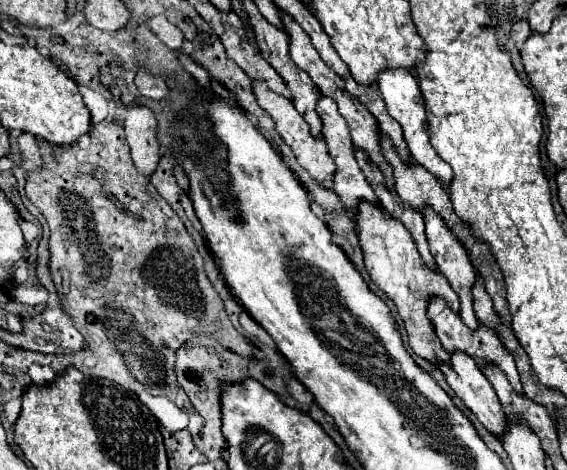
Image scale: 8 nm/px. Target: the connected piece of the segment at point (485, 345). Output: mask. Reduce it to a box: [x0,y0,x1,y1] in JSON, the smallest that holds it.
[428,297,522,395]

